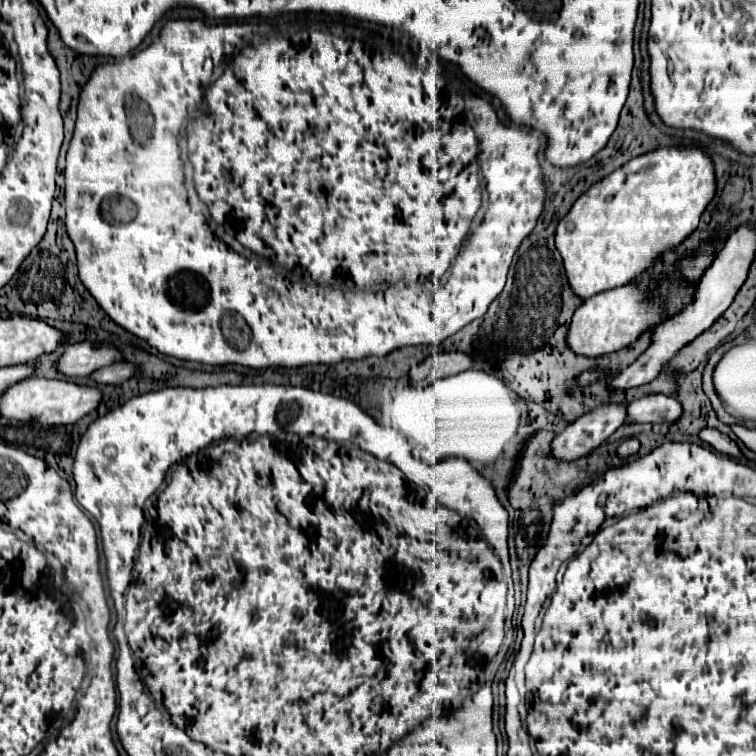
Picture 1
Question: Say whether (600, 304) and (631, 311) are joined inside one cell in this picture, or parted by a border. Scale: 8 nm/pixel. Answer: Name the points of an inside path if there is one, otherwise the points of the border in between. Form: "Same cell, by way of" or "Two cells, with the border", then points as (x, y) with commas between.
Same cell, by way of (615, 310)

